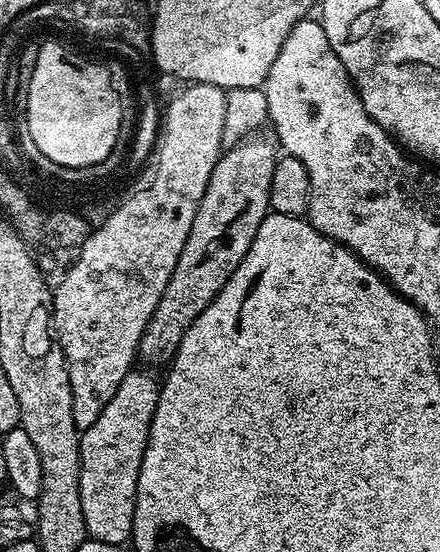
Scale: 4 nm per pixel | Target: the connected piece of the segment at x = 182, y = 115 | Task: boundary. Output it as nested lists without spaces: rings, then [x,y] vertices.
[[[195,83],[181,89],[184,90],[169,103],[168,110],[165,108],[162,113],[162,128],[158,134],[158,148],[154,153],[156,170],[152,173],[152,182],[145,189],[138,190],[133,197],[128,197],[125,201],[123,198],[116,208],[112,210],[112,214],[85,239],[83,245],[80,246],[75,254],[75,257],[77,256],[76,262],[69,267],[68,274],[60,281],[60,293],[58,289],[52,295],[54,329],[58,334],[58,340],[68,364],[68,382],[72,392],[74,423],[76,428],[81,431],[88,429],[90,423],[94,423],[94,419],[98,419],[98,415],[102,415],[102,407],[106,407],[106,403],[110,403],[110,399],[114,399],[114,391],[118,391],[118,383],[122,383],[122,379],[126,379],[126,375],[131,373],[137,364],[140,340],[146,331],[146,323],[150,323],[150,315],[154,315],[154,307],[158,307],[158,299],[162,299],[162,291],[166,291],[166,283],[170,283],[170,275],[174,275],[174,263],[178,263],[178,255],[182,255],[182,247],[186,247],[186,235],[190,235],[190,223],[194,223],[194,215],[198,211],[198,203],[202,203],[202,195],[206,191],[206,183],[210,183],[210,171],[214,171],[222,152],[222,146],[225,144],[224,124],[226,123],[226,99],[228,98],[228,93],[216,85],[198,85]]]

